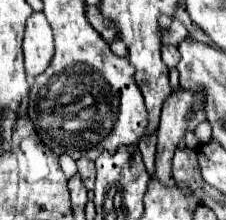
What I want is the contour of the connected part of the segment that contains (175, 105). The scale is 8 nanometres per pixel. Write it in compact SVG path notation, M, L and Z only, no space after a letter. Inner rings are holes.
M180 89L178 93L172 93L164 101L160 127L156 131L158 145L156 145L156 169L152 173L152 179L164 185L172 185L172 157L176 145L184 139L184 133L188 129L194 129L204 119L206 117L202 97L194 95L192 91Z

